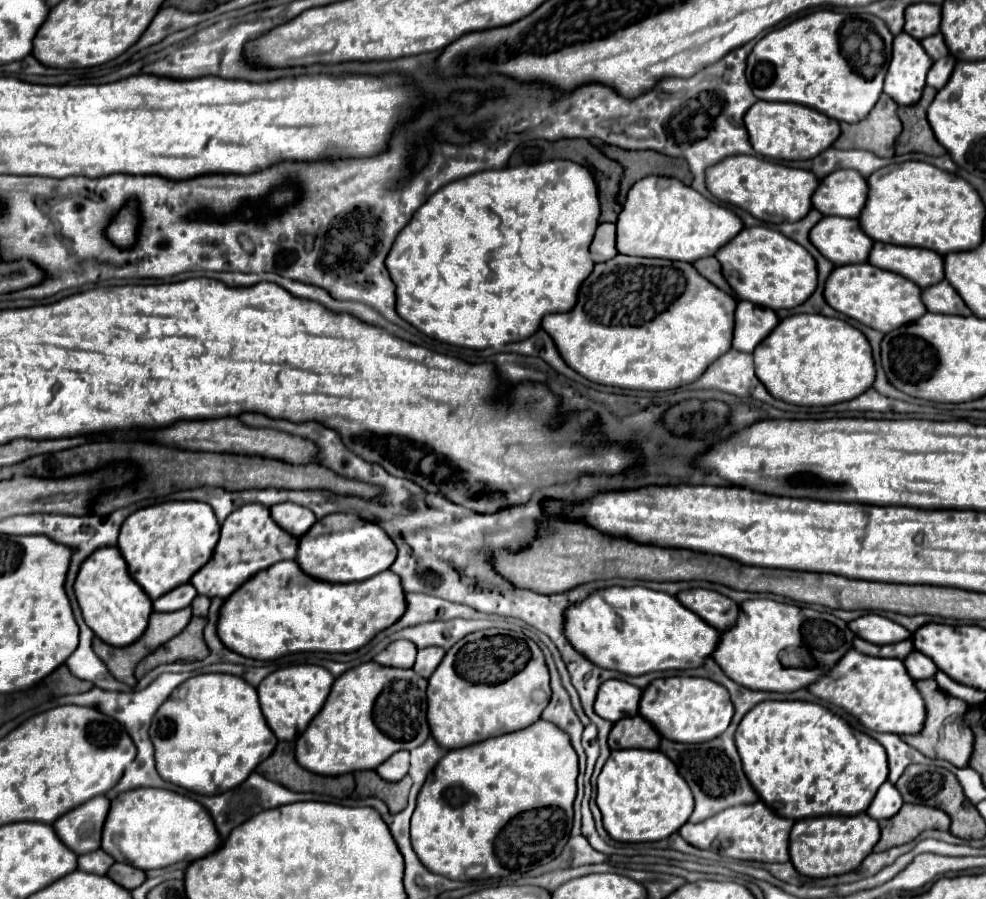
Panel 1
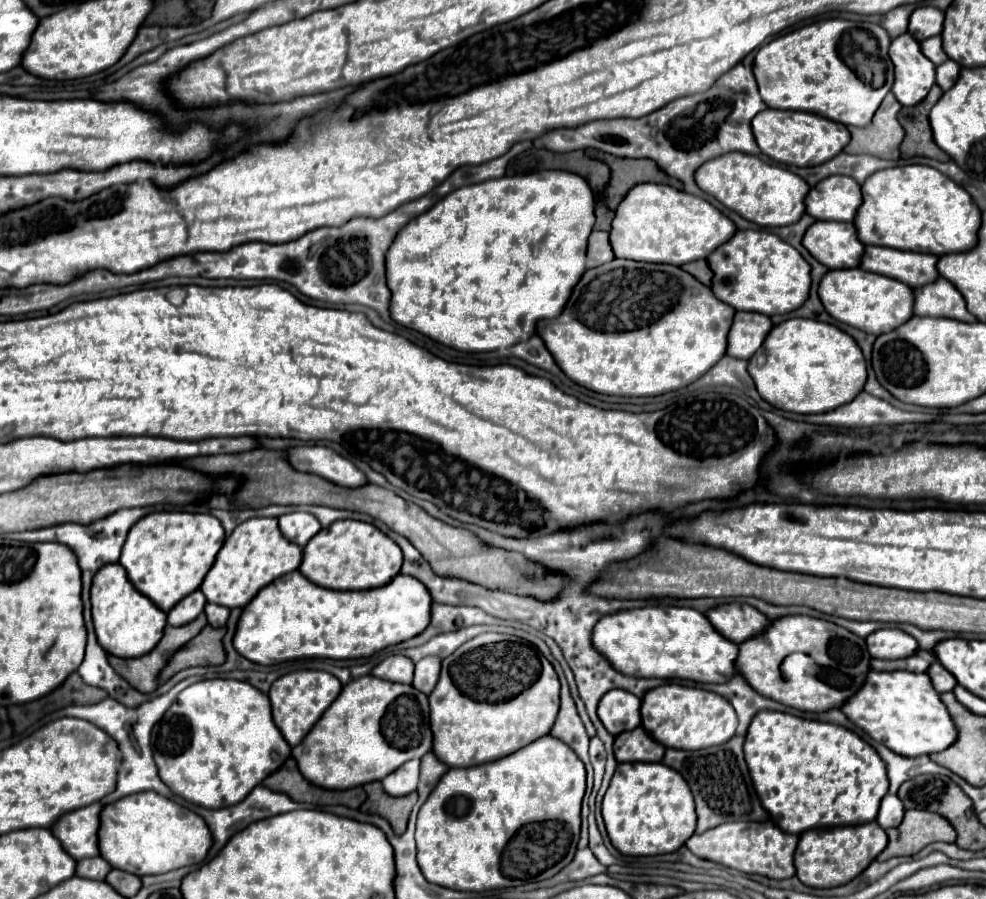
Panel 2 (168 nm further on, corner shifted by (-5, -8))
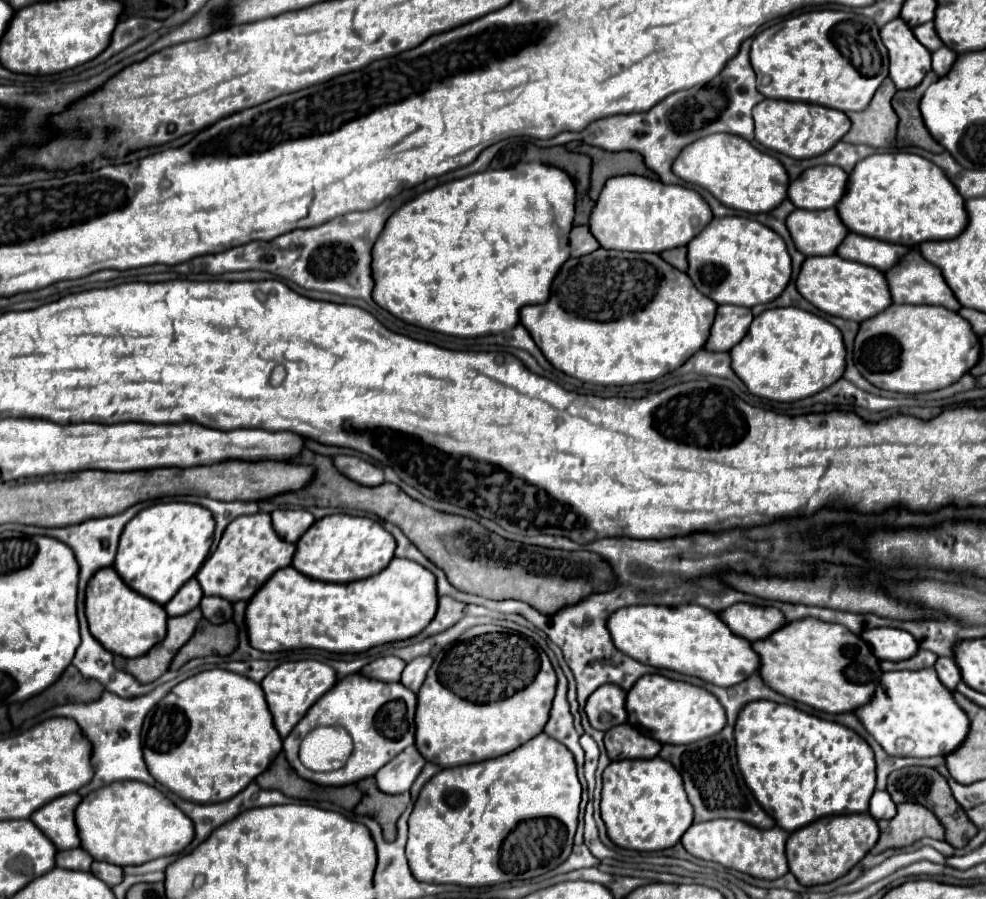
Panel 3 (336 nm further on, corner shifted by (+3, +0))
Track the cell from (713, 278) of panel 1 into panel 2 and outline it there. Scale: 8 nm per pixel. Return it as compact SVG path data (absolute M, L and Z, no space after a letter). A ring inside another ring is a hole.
M698 260L694 264L686 264L686 266L682 266L682 270L690 272L696 280L700 280L706 286L710 286L710 282L712 282L712 270L710 270L706 260Z

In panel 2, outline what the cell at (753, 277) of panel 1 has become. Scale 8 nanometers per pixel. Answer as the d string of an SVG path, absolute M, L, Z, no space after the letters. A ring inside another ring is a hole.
M738 230L736 236L710 254L708 264L714 270L714 296L736 310L762 312L766 316L788 314L800 308L810 294L810 264L796 248L766 230Z

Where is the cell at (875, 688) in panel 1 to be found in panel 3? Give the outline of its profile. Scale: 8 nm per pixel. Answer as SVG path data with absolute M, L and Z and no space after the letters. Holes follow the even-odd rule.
M934 668L918 672L886 672L870 704L856 710L864 728L890 756L948 756L962 746L970 732L966 712L954 702L952 692L938 680Z

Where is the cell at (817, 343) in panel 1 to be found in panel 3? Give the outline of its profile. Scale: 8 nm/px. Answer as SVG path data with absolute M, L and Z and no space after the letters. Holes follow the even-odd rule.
M788 306L770 308L756 316L746 336L730 350L732 370L760 398L794 402L826 390L842 378L846 348L836 326L816 314Z

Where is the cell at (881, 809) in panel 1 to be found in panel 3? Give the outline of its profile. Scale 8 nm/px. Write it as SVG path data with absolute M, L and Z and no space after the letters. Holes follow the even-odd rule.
M874 792L872 800L870 800L870 814L876 820L892 818L896 814L896 804L892 802L892 798L890 798L888 792Z

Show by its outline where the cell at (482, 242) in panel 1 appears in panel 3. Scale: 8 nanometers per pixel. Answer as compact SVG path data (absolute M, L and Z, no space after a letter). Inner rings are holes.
M528 162L528 164L518 164L514 168L504 168L504 170L486 170L478 174L470 174L460 180L446 182L442 186L436 186L434 190L422 192L420 196L412 198L410 202L402 204L386 222L384 230L380 232L374 248L372 248L372 278L374 278L374 290L372 290L372 300L394 314L396 318L450 336L462 336L462 338L476 338L476 336L486 336L486 334L500 334L514 324L518 324L518 312L522 306L528 304L540 304L546 302L550 296L550 284L558 272L558 268L570 258L570 246L568 246L568 234L572 230L572 220L574 220L574 200L576 200L576 190L568 174L556 166L540 164L540 162Z

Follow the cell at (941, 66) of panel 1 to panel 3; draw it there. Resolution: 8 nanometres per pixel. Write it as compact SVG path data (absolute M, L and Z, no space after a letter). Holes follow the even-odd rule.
M942 46L942 48L938 48L934 54L932 54L932 70L938 74L938 76L944 76L944 74L948 74L948 70L952 68L952 64L954 64L954 60L956 60L956 52L952 52L950 48L946 48L946 46Z

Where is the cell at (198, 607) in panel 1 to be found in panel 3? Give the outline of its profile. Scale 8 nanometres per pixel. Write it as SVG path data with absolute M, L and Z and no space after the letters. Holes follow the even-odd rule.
M204 596L200 602L202 614L212 624L224 624L232 620L232 602L220 598L220 596Z

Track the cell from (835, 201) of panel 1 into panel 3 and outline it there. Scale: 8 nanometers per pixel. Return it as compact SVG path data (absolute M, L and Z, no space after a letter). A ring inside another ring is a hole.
M814 166L804 170L788 186L788 200L802 210L834 208L846 192L848 174L834 166Z

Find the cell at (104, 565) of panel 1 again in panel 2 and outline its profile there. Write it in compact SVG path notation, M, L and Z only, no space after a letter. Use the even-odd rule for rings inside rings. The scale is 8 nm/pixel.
M106 564L96 572L92 580L90 602L98 642L108 654L120 658L144 656L162 638L162 630L166 626L166 612L162 612L150 598L142 596L130 584L126 570L120 564Z

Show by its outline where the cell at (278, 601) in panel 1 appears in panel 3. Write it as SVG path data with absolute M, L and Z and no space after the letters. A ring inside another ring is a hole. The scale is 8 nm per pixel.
M394 558L382 572L344 584L310 580L288 566L254 594L246 610L246 624L250 644L262 652L318 648L358 654L420 634L436 608L436 576L408 558Z

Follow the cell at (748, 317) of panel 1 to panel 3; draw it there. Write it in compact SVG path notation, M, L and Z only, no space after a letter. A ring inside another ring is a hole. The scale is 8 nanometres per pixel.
M718 306L714 324L710 328L710 336L704 344L706 350L716 350L716 352L728 352L734 344L742 340L746 334L750 322L752 322L752 312L750 308L742 306Z

